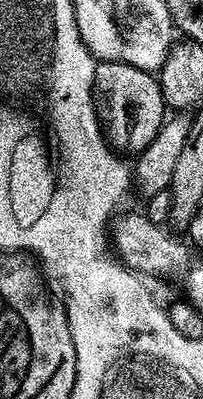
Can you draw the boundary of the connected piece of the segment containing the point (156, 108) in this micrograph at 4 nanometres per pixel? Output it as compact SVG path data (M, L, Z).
M129 63L96 64L95 94L98 96L98 115L108 126L108 135L116 147L129 147L139 153L154 141L166 118L166 104L160 92L160 80L153 72L143 71Z

